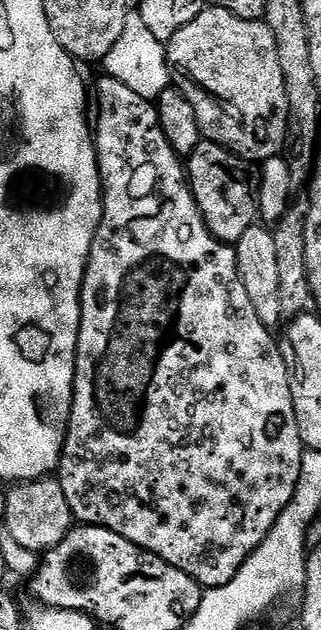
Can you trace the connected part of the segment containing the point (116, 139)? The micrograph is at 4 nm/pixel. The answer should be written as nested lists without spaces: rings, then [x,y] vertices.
[[[105,74],[99,76],[100,78],[95,82],[94,88],[92,84],[92,139],[98,153],[98,173],[102,176],[102,221],[98,224],[98,233],[94,236],[90,257],[86,263],[86,273],[82,279],[82,321],[78,327],[78,353],[74,363],[74,401],[70,411],[70,422],[66,426],[66,441],[62,447],[62,457],[58,463],[56,478],[64,490],[64,498],[68,498],[68,506],[79,525],[112,530],[116,534],[120,534],[120,538],[128,538],[128,542],[156,554],[164,562],[176,566],[176,570],[184,570],[184,574],[188,574],[198,584],[202,585],[203,589],[219,588],[228,582],[232,582],[232,578],[236,578],[240,566],[244,566],[244,562],[256,550],[256,546],[260,546],[260,542],[264,542],[268,530],[272,530],[272,526],[276,522],[276,518],[280,518],[284,506],[288,506],[288,502],[292,502],[292,494],[296,490],[296,482],[300,478],[300,462],[302,461],[304,445],[300,438],[300,426],[296,422],[296,410],[292,406],[288,360],[283,349],[282,352],[278,349],[273,334],[266,329],[266,324],[262,321],[262,316],[258,313],[258,308],[254,305],[249,290],[246,289],[248,287],[247,281],[244,279],[242,271],[238,269],[237,251],[231,245],[223,244],[221,240],[217,240],[208,230],[202,212],[198,209],[198,203],[194,200],[194,195],[190,189],[190,181],[183,161],[172,150],[168,138],[164,138],[164,130],[160,126],[157,107],[151,101],[140,98],[140,94],[136,94],[136,90],[128,90],[128,86],[124,86],[124,82],[116,82],[116,78]]]

